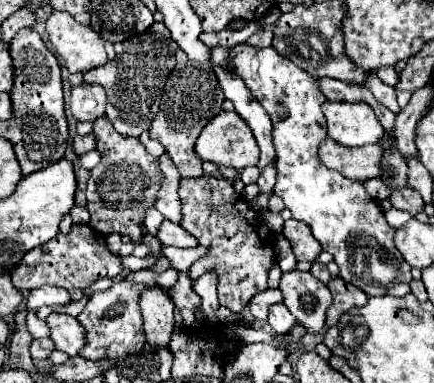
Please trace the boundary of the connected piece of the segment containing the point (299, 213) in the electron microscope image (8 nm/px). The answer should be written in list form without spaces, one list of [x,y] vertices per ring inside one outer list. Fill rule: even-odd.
[[[247,43],[229,49],[225,67],[245,81],[253,99],[269,113],[277,151],[275,193],[293,213],[293,219],[307,223],[321,247],[335,257],[339,277],[369,297],[403,297],[411,293],[411,265],[395,247],[395,229],[385,221],[379,203],[365,191],[363,183],[351,181],[319,163],[319,143],[329,137],[325,115],[321,113],[321,105],[327,99],[319,89],[319,79],[303,73],[287,57],[277,55],[273,47],[257,49]]]

